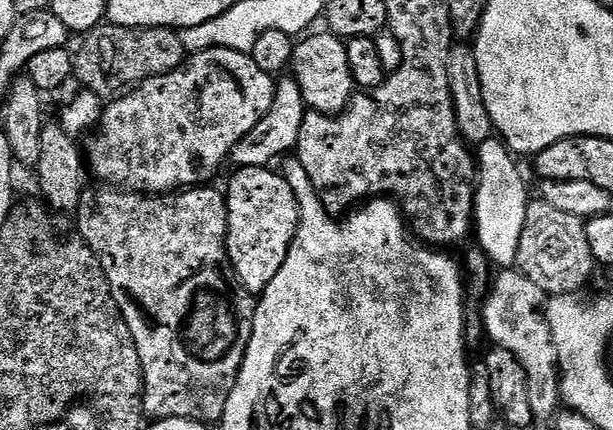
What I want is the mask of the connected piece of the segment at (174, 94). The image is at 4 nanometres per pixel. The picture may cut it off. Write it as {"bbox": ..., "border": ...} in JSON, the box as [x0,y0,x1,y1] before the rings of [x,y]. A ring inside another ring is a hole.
{"bbox":[86,48,276,194],"border":[[[214,48],[213,50],[202,50],[193,53],[191,57],[185,61],[184,65],[172,70],[168,74],[162,76],[154,76],[150,80],[141,82],[139,86],[129,89],[127,92],[121,93],[117,102],[112,102],[103,107],[100,120],[98,123],[98,131],[100,135],[93,140],[86,148],[86,162],[90,167],[91,173],[96,173],[101,178],[101,183],[107,184],[112,188],[123,188],[125,190],[134,190],[141,194],[171,194],[189,188],[200,188],[208,182],[232,157],[232,150],[236,144],[248,135],[254,128],[254,124],[258,124],[258,120],[262,120],[262,116],[266,116],[266,112],[270,112],[272,101],[276,95],[276,82],[273,75],[262,72],[262,68],[258,68],[258,64],[254,64],[251,53],[243,50],[227,50],[226,48]]]}

